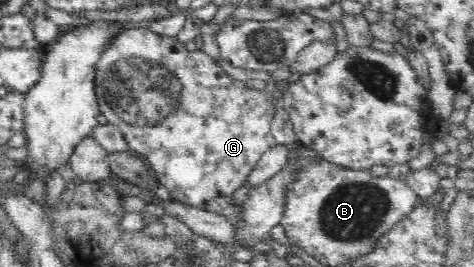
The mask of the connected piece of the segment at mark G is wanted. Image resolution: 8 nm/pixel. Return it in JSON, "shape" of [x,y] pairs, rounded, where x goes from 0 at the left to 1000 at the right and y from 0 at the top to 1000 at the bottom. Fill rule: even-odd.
{"shape":[[[276,101],[257,120],[255,131],[243,142],[238,169],[234,169],[226,195],[213,210],[203,285],[203,345],[207,348],[207,386],[211,390],[211,419],[226,442],[230,464],[245,472],[259,498],[264,536],[272,566],[297,577],[306,592],[308,614],[327,644],[329,667],[350,697],[359,715],[359,734],[367,749],[378,749],[386,764],[422,779],[432,790],[451,794],[479,820],[479,835],[496,850],[496,861],[508,865],[519,850],[519,824],[515,824],[513,764],[502,775],[492,749],[492,727],[517,689],[523,674],[530,640],[536,637],[538,618],[546,607],[551,581],[576,554],[584,528],[572,487],[572,461],[576,427],[582,419],[586,386],[574,371],[563,341],[544,333],[525,333],[517,307],[483,288],[460,232],[449,225],[432,191],[411,187],[399,191],[388,165],[382,165],[371,139],[346,135],[321,120],[314,105],[285,105]]]}

